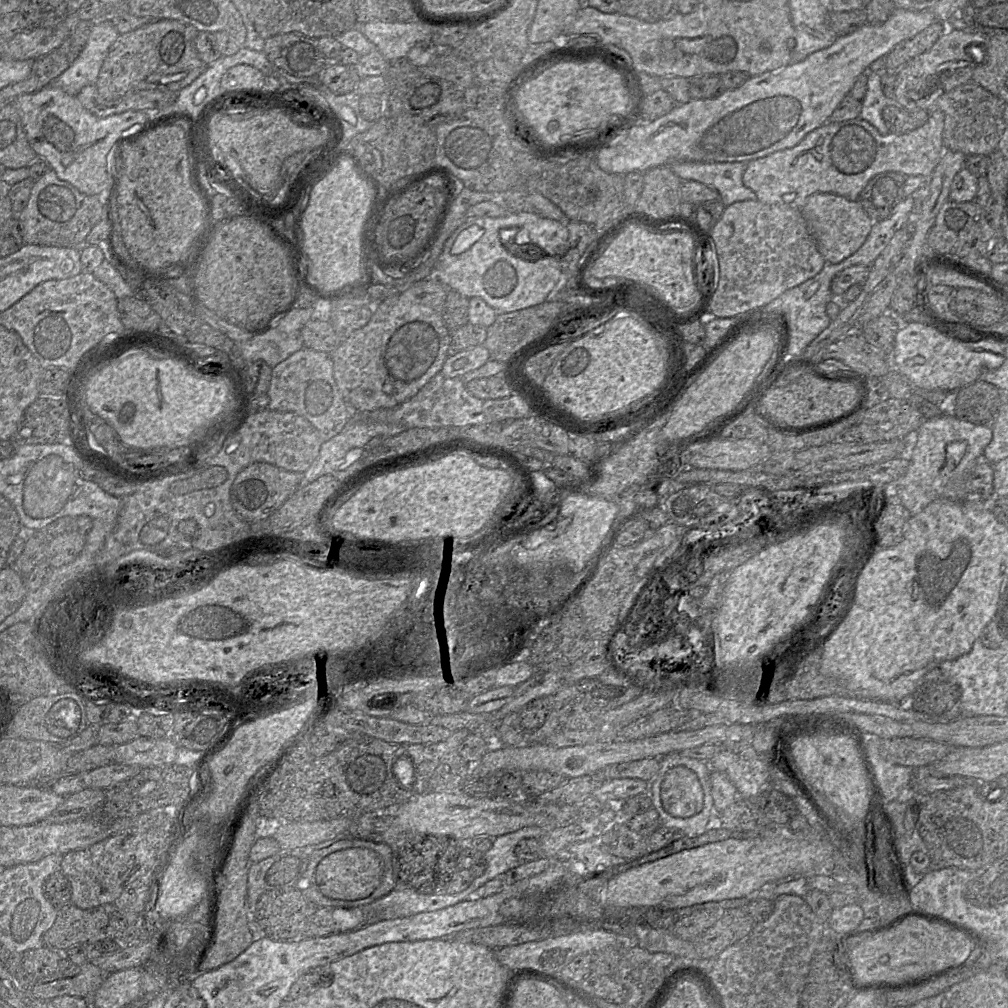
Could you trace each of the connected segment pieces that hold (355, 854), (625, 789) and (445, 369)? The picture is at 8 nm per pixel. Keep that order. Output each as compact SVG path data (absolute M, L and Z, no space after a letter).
M365 847L337 850L319 862L315 881L319 891L329 898L357 900L369 897L382 881L382 858L376 851Z
M620 778L607 780L595 790L592 799L600 804L622 804L627 799L648 792L649 783L637 778Z
M484 345L461 350L449 356L441 370L441 374L449 378L460 378L466 373L476 370L490 360L490 353Z

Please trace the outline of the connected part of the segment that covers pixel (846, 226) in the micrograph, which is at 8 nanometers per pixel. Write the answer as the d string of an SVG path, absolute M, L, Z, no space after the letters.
M812 194L800 210L818 251L827 263L839 263L855 253L865 242L873 225L858 201L835 194Z

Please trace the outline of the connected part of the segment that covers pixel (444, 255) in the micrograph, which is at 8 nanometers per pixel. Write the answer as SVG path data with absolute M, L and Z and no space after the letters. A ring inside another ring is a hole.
M524 211L508 213L501 217L467 216L446 241L428 279L436 279L447 289L457 291L468 299L483 299L497 314L541 304L554 295L563 281L560 259L569 238L565 222ZM511 232L516 234L517 239L511 239Z

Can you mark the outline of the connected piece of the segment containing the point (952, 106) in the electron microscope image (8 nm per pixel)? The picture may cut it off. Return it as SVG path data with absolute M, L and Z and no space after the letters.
M975 82L944 93L935 105L944 114L944 149L961 152L966 156L988 156L998 150L999 141L1007 127L1003 118L1005 105L1003 100Z

